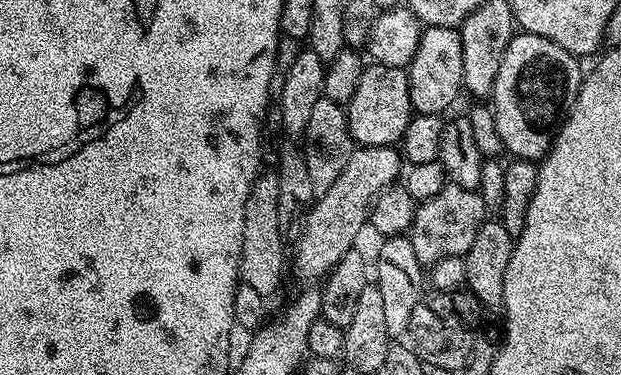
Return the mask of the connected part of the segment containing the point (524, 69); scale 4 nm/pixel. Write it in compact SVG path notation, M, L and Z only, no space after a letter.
M515 32L508 43L508 51L504 51L504 60L500 62L500 71L496 75L496 83L492 94L492 108L496 119L496 131L500 131L502 148L509 156L523 161L541 162L550 151L559 129L562 128L566 114L574 105L576 95L582 86L584 69L581 69L579 58L573 57L564 47L544 39L540 35Z

